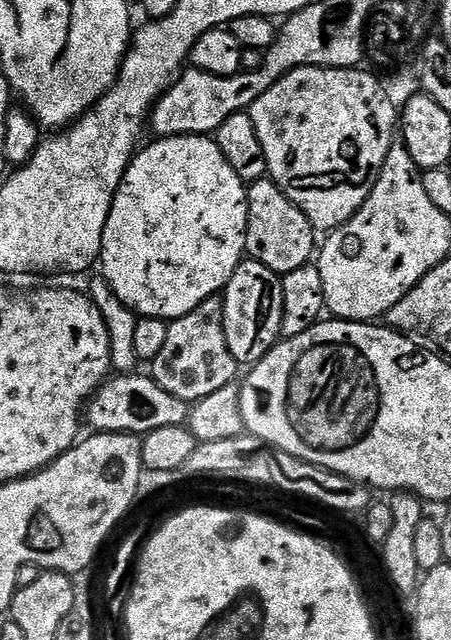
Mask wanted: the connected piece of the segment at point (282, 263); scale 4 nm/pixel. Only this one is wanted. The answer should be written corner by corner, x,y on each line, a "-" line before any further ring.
266,176
247,186
247,228
245,252
252,261
271,268
278,276
310,265
315,254
315,231
307,216

